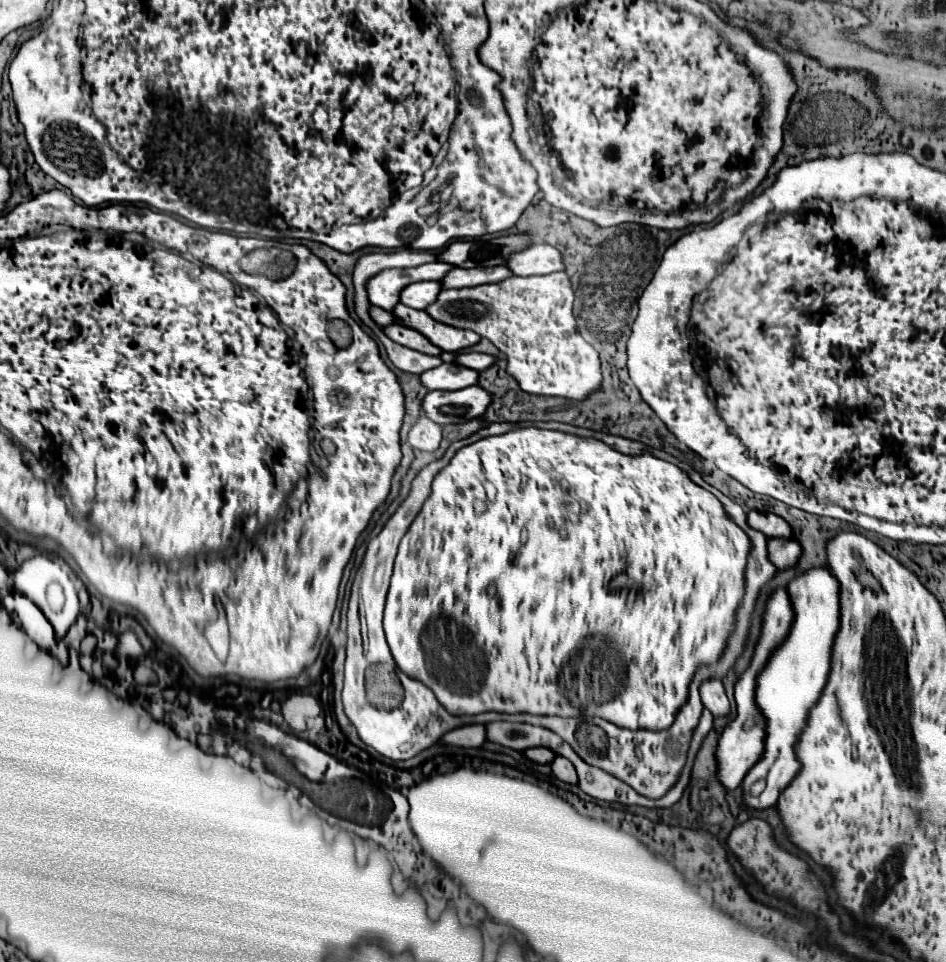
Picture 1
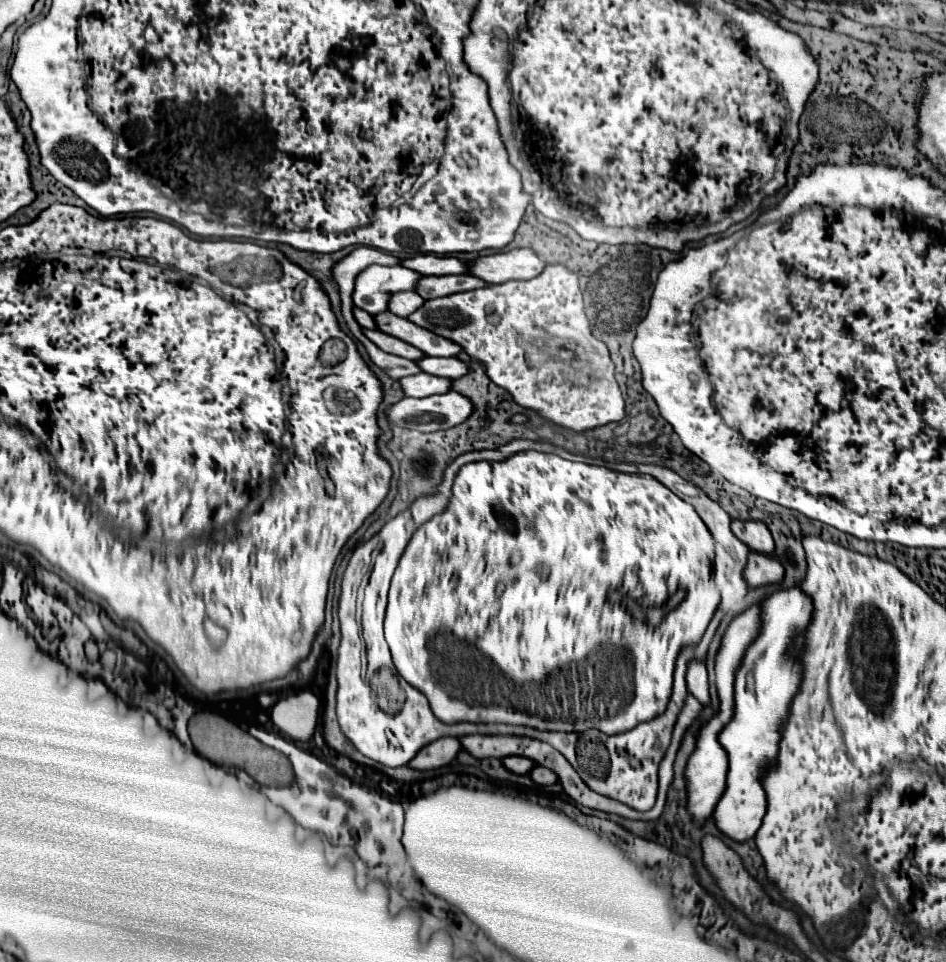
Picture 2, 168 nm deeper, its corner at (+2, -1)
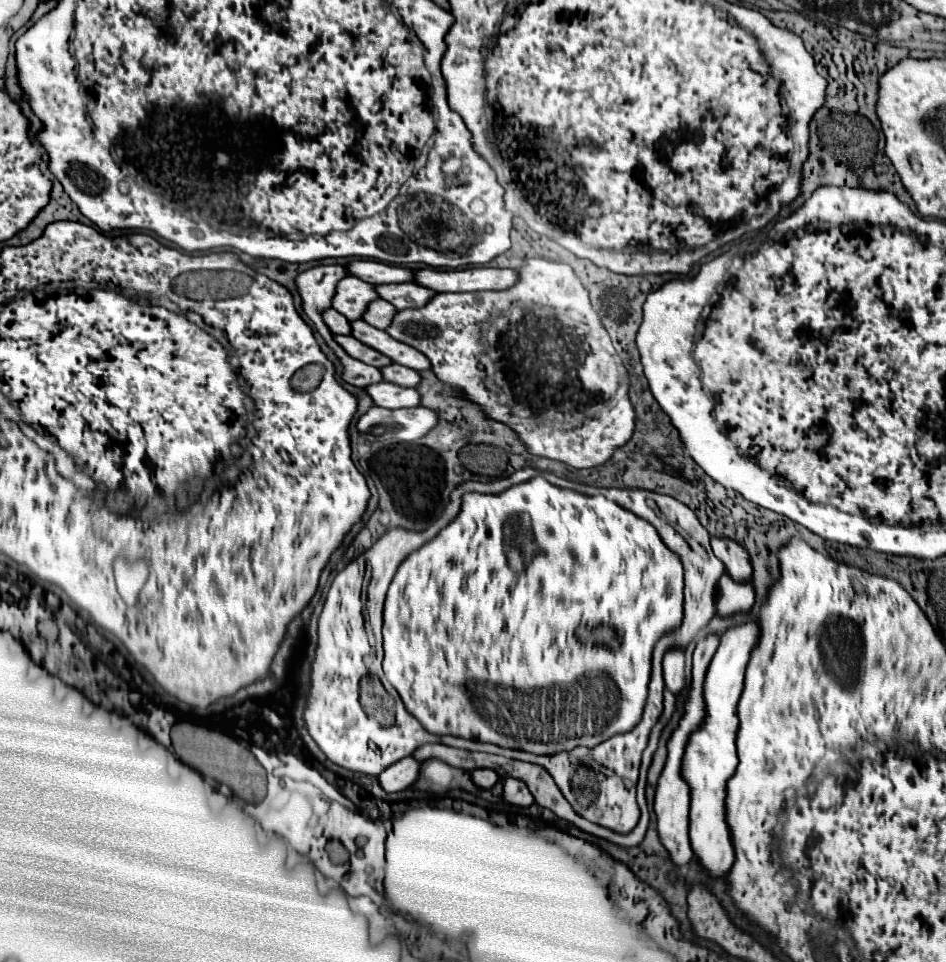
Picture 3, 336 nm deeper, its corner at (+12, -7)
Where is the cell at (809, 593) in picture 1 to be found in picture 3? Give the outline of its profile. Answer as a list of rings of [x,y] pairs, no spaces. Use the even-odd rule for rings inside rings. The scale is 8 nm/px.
[[[747,621],[729,627],[721,635],[721,645],[709,665],[707,679],[705,679],[705,705],[707,717],[703,725],[689,737],[687,751],[683,757],[683,779],[691,787],[691,825],[689,837],[691,847],[701,861],[701,865],[713,875],[723,877],[731,865],[735,863],[735,849],[731,845],[731,829],[727,827],[727,813],[725,813],[725,799],[727,799],[727,779],[735,773],[739,765],[737,751],[735,751],[735,737],[739,729],[739,719],[735,707],[739,703],[739,695],[743,693],[743,675],[747,669],[747,659],[759,641],[757,633],[759,621]]]

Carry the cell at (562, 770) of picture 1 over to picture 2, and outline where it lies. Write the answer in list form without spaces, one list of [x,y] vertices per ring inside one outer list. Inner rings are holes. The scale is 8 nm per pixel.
[[[533,767],[531,769],[531,779],[537,785],[553,785],[557,779],[553,777],[553,773],[549,773],[549,769],[541,769],[541,767]]]

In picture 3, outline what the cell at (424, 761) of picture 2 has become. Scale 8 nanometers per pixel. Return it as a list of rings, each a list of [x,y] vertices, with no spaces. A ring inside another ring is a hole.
[[[415,757],[401,759],[399,763],[387,767],[379,775],[379,783],[387,793],[403,791],[411,787],[411,783],[415,783],[415,775],[419,775],[419,767],[421,767],[421,761],[417,761]]]

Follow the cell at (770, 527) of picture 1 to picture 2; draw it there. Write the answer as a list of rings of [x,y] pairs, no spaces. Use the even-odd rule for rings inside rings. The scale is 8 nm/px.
[[[733,521],[731,531],[751,551],[763,553],[767,557],[773,555],[773,537],[769,529],[765,529],[765,525],[761,525],[759,521]]]

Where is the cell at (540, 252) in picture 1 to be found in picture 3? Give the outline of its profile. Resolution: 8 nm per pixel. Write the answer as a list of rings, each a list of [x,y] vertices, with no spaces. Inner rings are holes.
[[[469,267],[469,269],[419,269],[415,283],[437,293],[447,291],[497,291],[513,287],[519,279],[517,269],[499,267]]]

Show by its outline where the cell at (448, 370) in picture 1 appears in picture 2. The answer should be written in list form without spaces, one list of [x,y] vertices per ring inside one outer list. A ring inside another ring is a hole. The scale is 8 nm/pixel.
[[[417,373],[417,375],[403,377],[403,379],[399,379],[399,385],[401,385],[405,397],[417,397],[417,399],[449,391],[449,379],[429,377],[429,373]]]

